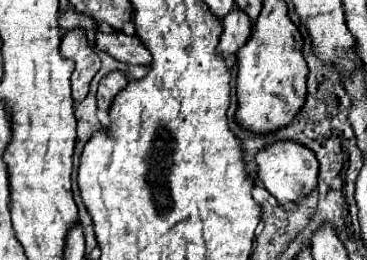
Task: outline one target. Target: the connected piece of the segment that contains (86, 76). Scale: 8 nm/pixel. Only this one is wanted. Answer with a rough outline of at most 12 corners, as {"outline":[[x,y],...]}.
{"outline":[[85,29],[65,33],[61,55],[75,61],[73,99],[87,97],[101,59],[87,41]]}

